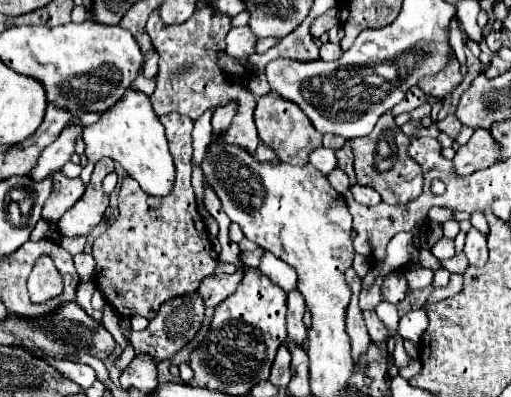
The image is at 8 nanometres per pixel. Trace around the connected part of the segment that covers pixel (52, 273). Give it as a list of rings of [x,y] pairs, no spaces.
[[[40,258],[28,278],[28,292],[32,302],[45,302],[63,291],[62,276],[50,258]]]

